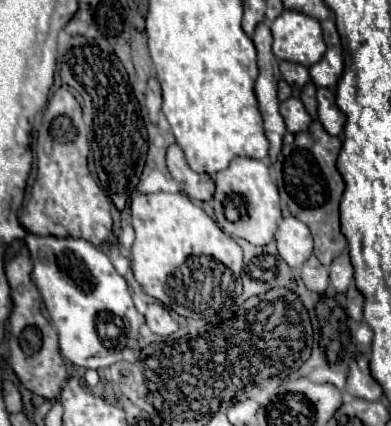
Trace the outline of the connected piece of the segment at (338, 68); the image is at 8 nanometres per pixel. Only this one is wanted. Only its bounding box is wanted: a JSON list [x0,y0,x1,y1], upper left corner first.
[309,17,345,89]

